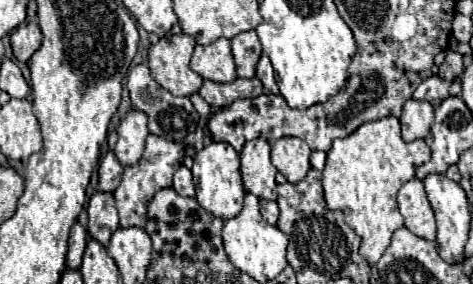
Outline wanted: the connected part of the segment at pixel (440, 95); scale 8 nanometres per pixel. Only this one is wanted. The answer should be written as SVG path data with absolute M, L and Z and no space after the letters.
M432 75L430 79L424 79L416 87L412 99L416 99L416 101L428 101L432 107L438 107L450 95L448 93L448 87L450 87L450 81Z

